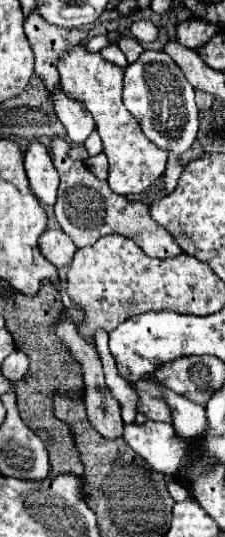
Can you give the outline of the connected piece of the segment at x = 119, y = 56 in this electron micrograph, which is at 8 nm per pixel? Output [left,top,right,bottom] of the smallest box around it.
[99,44,127,68]

